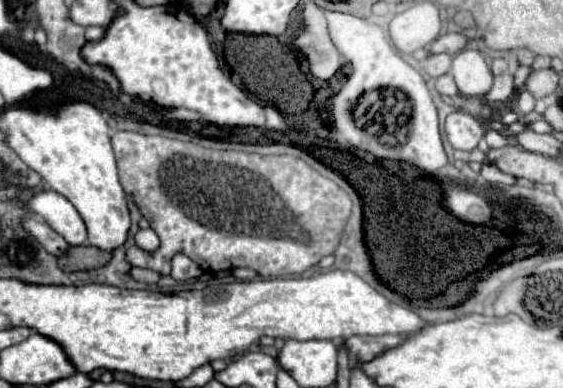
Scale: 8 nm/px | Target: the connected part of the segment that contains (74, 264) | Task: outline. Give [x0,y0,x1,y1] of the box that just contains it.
[58,246,110,270]

